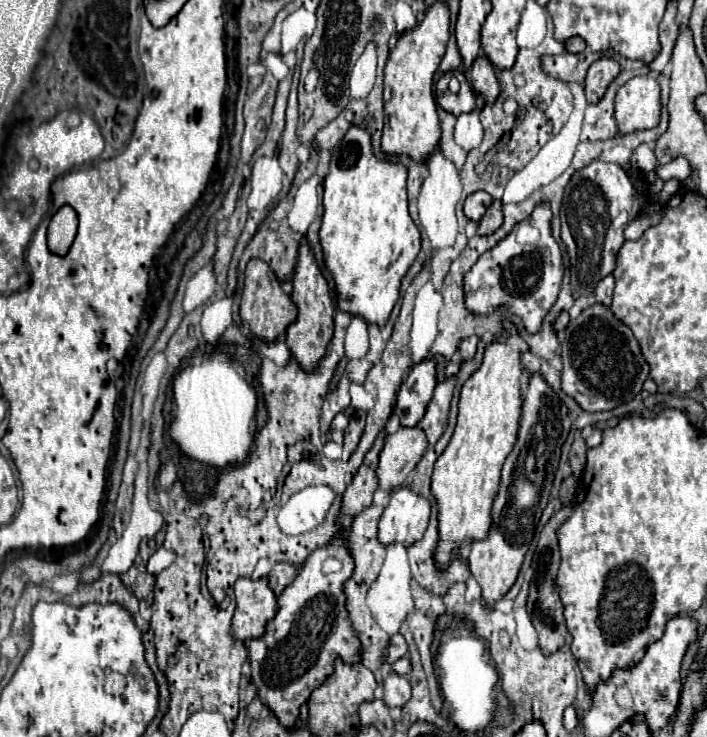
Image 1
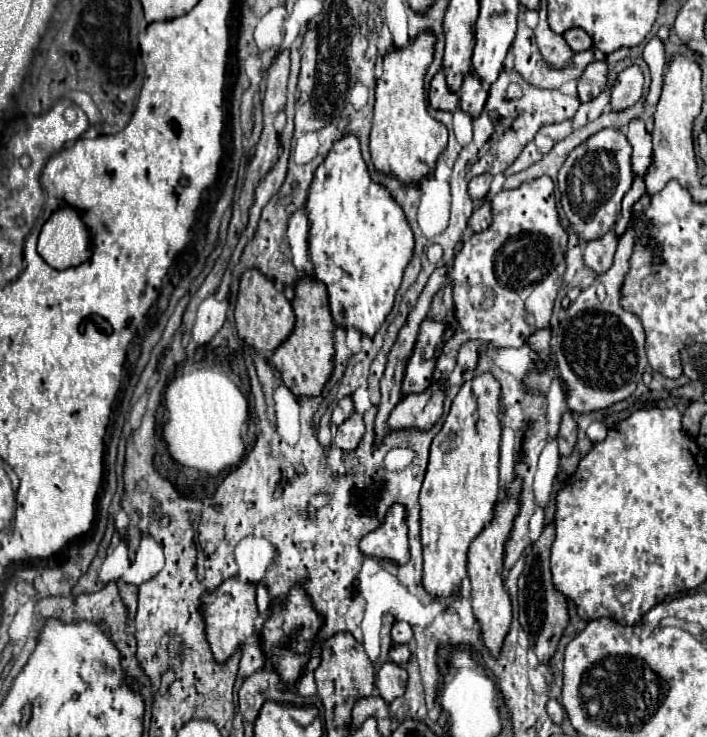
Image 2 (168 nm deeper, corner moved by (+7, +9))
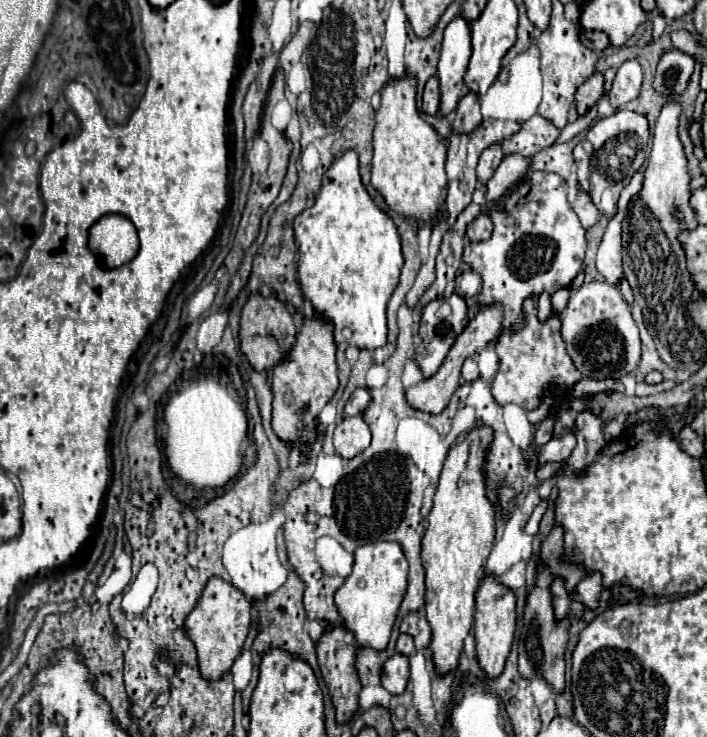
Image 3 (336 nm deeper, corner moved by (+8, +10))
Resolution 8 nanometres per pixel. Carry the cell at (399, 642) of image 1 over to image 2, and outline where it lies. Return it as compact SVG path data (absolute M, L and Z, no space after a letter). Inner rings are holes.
M395 622L391 628L391 640L393 644L407 644L413 638L411 626L407 622Z

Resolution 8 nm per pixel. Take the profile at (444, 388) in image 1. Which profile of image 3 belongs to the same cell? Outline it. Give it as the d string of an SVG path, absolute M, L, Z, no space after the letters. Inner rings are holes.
M534 171L526 181L518 183L506 197L502 197L490 213L494 223L492 237L488 241L472 243L464 247L464 261L482 277L482 293L478 303L502 303L504 327L518 329L522 315L522 301L542 291L558 291L572 283L582 271L582 259L588 249L586 231L580 225L574 209L568 203L568 185L556 173Z

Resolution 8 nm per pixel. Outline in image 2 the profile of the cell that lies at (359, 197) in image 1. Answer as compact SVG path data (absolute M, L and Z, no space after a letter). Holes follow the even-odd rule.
M353 134L339 138L329 156L317 168L315 178L307 196L307 216L309 216L309 256L315 266L315 278L327 286L331 316L337 326L347 328L355 326L365 336L375 336L379 326L385 322L387 314L393 308L395 294L399 290L405 266L413 256L413 232L407 224L407 218L395 198L385 190L383 184L377 184L367 170L367 164L361 156L359 140Z

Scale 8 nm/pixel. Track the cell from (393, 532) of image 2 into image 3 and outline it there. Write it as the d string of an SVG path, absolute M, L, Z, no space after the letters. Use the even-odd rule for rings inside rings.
M376 541L356 549L354 569L344 585L336 591L336 607L344 621L344 629L352 631L358 649L384 651L408 587L408 561L398 543ZM360 581L364 585L360 587Z

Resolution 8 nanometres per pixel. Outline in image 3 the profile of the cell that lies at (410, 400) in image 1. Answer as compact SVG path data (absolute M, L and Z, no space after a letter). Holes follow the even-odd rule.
M452 293L450 297L438 297L424 307L424 313L420 319L420 329L418 329L420 347L416 349L416 361L418 361L424 377L430 377L438 371L438 367L442 365L444 357L448 355L450 347L454 345L456 337L466 329L466 325L468 325L468 305L466 305L466 299L456 293Z

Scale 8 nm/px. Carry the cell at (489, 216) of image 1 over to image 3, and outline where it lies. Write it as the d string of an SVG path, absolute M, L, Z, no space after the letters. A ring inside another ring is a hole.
M486 213L478 215L466 229L466 237L470 241L484 241L490 235L492 235L492 221L490 221L490 217Z

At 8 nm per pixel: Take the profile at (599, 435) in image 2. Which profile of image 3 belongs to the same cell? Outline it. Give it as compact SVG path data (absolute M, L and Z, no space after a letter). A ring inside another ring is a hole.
M626 415L616 417L616 419L612 419L610 423L606 423L606 425L604 425L604 439L606 439L606 441L616 439L616 437L620 437L620 435L622 435L622 431L624 431L624 429L626 429Z

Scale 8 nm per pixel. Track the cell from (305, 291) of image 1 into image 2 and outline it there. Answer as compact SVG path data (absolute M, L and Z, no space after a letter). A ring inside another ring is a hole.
M311 276L299 278L295 284L295 298L291 306L297 316L295 330L275 350L271 362L281 372L283 382L295 396L317 396L321 394L321 388L333 370L333 352L335 352L333 350L335 322L329 312L329 300L327 300L325 286Z

